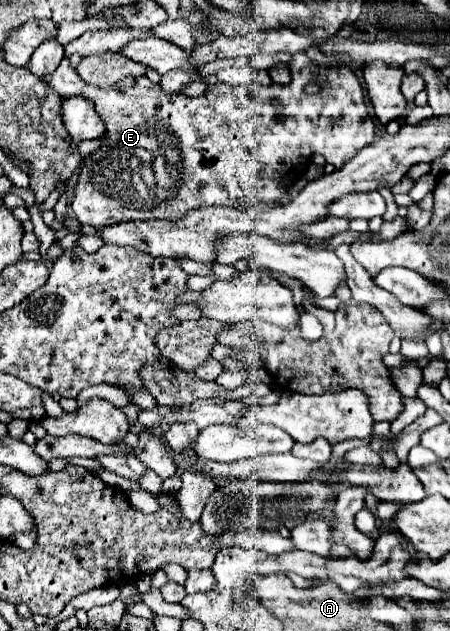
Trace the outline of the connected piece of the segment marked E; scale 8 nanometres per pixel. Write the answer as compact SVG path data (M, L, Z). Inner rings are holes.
M304 53L294 57L292 83L286 87L272 87L276 95L272 95L270 99L276 97L284 104L280 121L275 118L276 112L273 108L259 112L255 106L249 105L249 99L252 98L249 97L250 89L246 85L232 87L226 83L216 83L208 87L200 97L186 97L182 93L162 93L160 85L154 85L148 77L126 77L108 89L98 89L84 83L80 75L76 75L76 71L70 67L68 57L60 61L52 75L48 75L46 83L64 97L88 97L90 101L94 101L98 115L106 123L102 147L90 155L90 161L86 165L80 167L72 201L76 219L92 227L138 219L176 221L184 217L190 209L208 205L226 205L244 211L262 203L262 195L258 193L260 181L264 189L264 201L278 203L288 193L288 187L292 187L296 179L308 169L308 159L312 159L312 155L320 153L326 157L326 161L330 161L330 165L340 169L348 159L352 159L352 155L356 155L356 151L372 145L376 129L372 111L364 101L364 91L356 75L348 67L342 67L330 71L326 77L324 73L316 71L312 61ZM314 75L322 75L326 79L324 89L316 95L308 95L304 87L312 81Z

